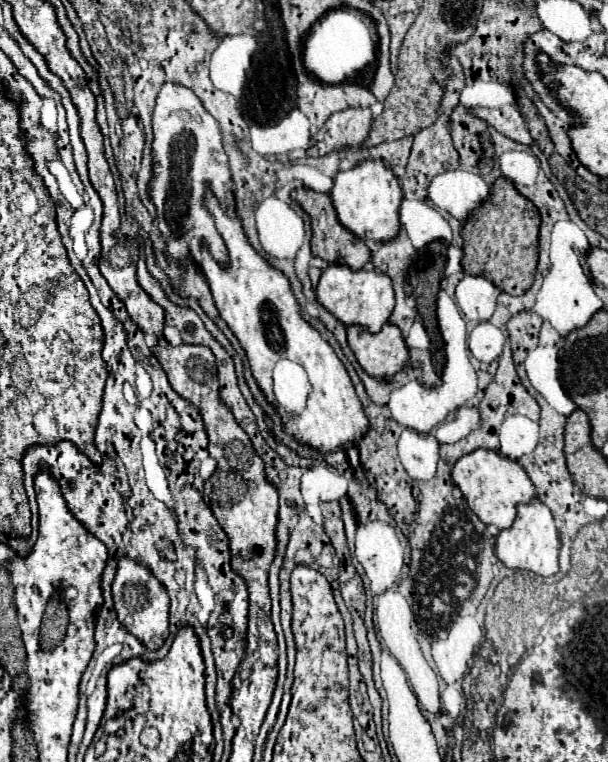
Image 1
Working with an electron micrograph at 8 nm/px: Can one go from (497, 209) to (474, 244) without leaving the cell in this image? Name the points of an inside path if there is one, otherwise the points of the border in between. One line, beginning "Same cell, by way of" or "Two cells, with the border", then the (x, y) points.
Same cell, by way of (489, 231)

